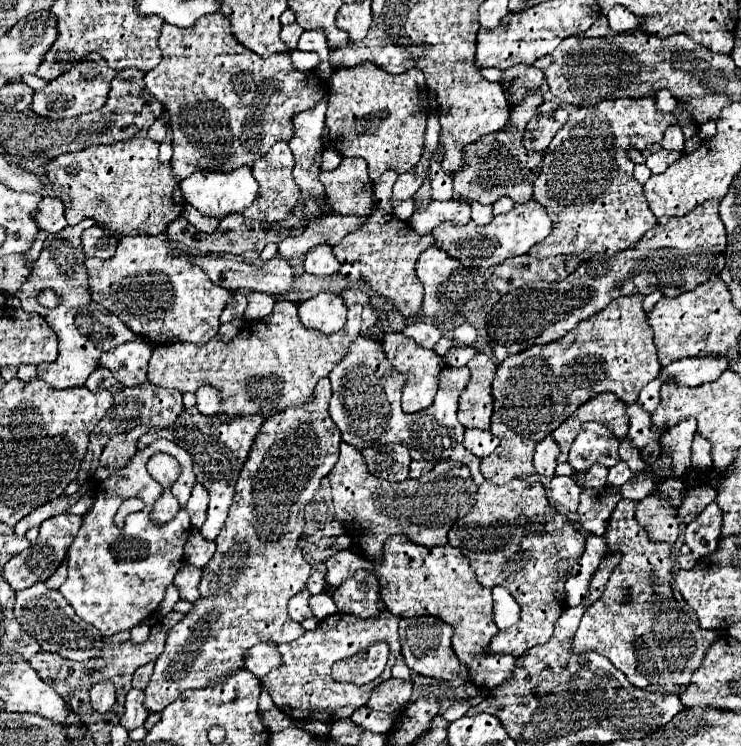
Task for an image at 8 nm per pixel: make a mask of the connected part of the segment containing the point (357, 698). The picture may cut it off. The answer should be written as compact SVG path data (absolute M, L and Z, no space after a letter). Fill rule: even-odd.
M382 610L378 616L372 618L354 618L354 614L332 614L324 618L316 630L302 634L294 642L278 644L278 650L284 658L278 670L272 670L262 678L268 694L272 696L274 704L294 720L320 720L320 722L336 722L338 718L348 718L358 706L366 704L372 690L381 682L391 677L391 668L396 662L396 656L401 652L399 642L398 622L400 618ZM376 640L386 640L390 647L390 656L383 673L364 686L332 680L330 668L336 660L354 656L358 650L364 650L368 644Z

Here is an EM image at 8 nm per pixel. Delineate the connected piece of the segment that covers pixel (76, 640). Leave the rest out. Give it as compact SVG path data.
M44 582L16 592L14 616L20 622L22 630L30 634L46 652L56 652L70 660L86 660L98 656L100 648L104 646L98 630L78 618L72 606L68 606L68 602L62 598L62 594L58 590L50 590Z

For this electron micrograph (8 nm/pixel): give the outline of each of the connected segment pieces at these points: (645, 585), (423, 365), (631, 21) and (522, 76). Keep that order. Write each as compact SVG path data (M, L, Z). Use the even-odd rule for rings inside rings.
M620 500L610 516L604 540L608 544L608 552L604 558L620 554L620 562L612 570L606 590L602 598L598 598L592 606L586 608L582 622L574 634L570 652L596 652L606 656L634 686L640 686L648 692L660 694L680 694L690 686L690 676L702 664L706 650L720 638L718 630L704 630L696 620L686 616L680 608L678 600L672 596L672 546L666 542L650 542L642 526L634 520L634 500Z
M402 332L386 334L382 340L382 346L384 346L386 358L392 364L392 368L406 376L406 382L402 386L402 408L406 412L418 412L418 410L424 410L426 406L430 406L430 402L434 400L434 394L438 390L440 372L446 366L444 358L438 356L434 350L424 350L412 338L404 336Z
M614 6L606 14L606 18L608 18L608 24L614 32L628 32L628 30L636 30L642 26L642 18L638 18L636 14L626 10L624 6Z
M518 64L512 68L504 70L504 78L502 78L502 88L506 92L508 102L518 102L524 98L524 92L530 88L538 88L544 84L544 74L542 70L538 70L536 66L530 64Z

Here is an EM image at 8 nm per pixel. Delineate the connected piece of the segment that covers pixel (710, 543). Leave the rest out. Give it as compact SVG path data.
M716 502L708 504L704 512L686 526L686 544L698 556L708 556L716 550L722 530L722 510Z

